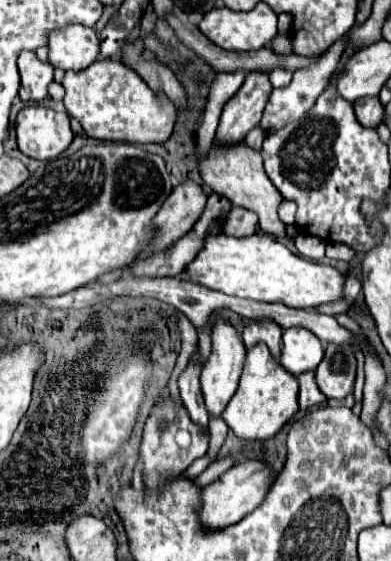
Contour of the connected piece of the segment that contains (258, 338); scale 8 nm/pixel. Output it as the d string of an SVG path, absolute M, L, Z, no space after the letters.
M257 320L257 322L251 322L245 326L243 330L243 342L245 342L245 348L251 348L255 346L257 342L265 342L271 350L271 356L275 360L279 360L279 354L281 354L281 326L275 324L273 320Z

